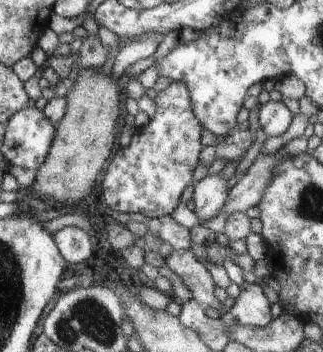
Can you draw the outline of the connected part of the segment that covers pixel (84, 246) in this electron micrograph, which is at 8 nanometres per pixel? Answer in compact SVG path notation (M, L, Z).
M65 226L56 229L54 238L57 247L64 254L66 262L77 264L85 261L93 253L91 237L76 226Z

